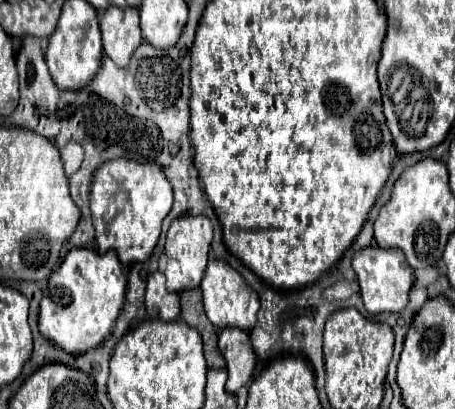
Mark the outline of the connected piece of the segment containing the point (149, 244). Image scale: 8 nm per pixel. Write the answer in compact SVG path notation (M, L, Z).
M113 159L105 161L93 179L91 185L91 217L95 227L95 243L99 253L107 253L109 249L117 251L121 263L141 263L147 261L151 251L155 249L159 235L161 235L161 223L167 217L171 209L171 183L167 181L163 169L155 163L137 163L133 159Z

